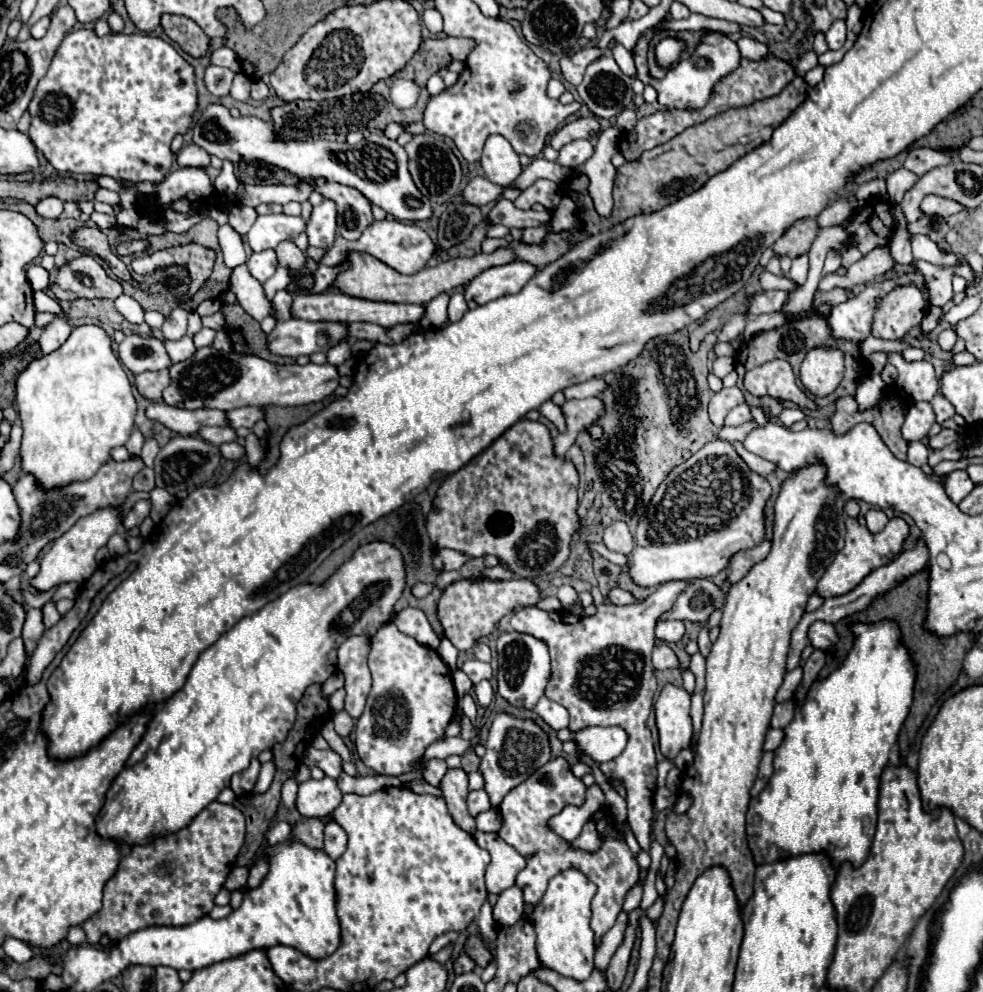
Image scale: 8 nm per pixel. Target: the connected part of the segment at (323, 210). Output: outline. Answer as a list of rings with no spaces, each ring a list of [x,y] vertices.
[[[324,200],[314,206],[312,218],[306,226],[308,242],[314,248],[328,248],[336,236],[336,204],[332,200]]]

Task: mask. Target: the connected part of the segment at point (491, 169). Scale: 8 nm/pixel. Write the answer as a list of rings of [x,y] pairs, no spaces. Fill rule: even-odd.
[[[500,134],[488,136],[484,150],[482,150],[480,164],[482,164],[484,176],[490,182],[504,186],[504,188],[508,188],[522,172],[522,166],[518,162],[518,154],[512,150],[510,142]]]

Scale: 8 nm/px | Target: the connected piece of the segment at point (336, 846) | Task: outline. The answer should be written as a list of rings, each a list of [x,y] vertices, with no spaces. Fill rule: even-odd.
[[[328,822],[324,828],[324,852],[336,860],[346,850],[346,838],[346,832],[336,822]]]

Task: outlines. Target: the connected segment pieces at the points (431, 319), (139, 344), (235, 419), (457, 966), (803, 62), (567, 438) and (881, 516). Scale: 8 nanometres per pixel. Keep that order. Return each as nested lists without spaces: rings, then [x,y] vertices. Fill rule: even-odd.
[[[440,294],[434,300],[430,300],[428,304],[424,304],[424,316],[420,320],[420,328],[424,328],[424,330],[440,328],[448,320],[448,314],[446,314],[448,300],[450,300],[448,294]]]
[[[130,334],[124,338],[124,342],[118,348],[118,356],[132,374],[140,374],[146,370],[156,372],[156,370],[164,370],[172,364],[164,350],[162,340],[142,338],[136,334]]]
[[[246,406],[246,408],[228,410],[226,416],[228,416],[228,426],[230,426],[232,430],[252,428],[256,420],[264,418],[264,410],[262,410],[262,408],[254,408],[254,406]]]
[[[460,954],[458,960],[454,962],[454,972],[456,974],[464,974],[464,972],[472,972],[472,970],[476,970],[476,962],[470,956]]]
[[[804,52],[798,62],[796,62],[796,68],[798,68],[798,74],[806,74],[808,70],[812,70],[814,66],[818,66],[818,56],[814,52]]]
[[[584,398],[584,400],[566,400],[562,404],[562,414],[566,420],[566,432],[554,440],[554,450],[558,456],[564,456],[568,448],[574,444],[580,430],[592,424],[602,414],[602,402],[598,398]]]
[[[872,508],[864,518],[866,518],[866,528],[870,530],[870,534],[878,534],[888,524],[886,514],[882,510],[876,510],[876,508]]]

